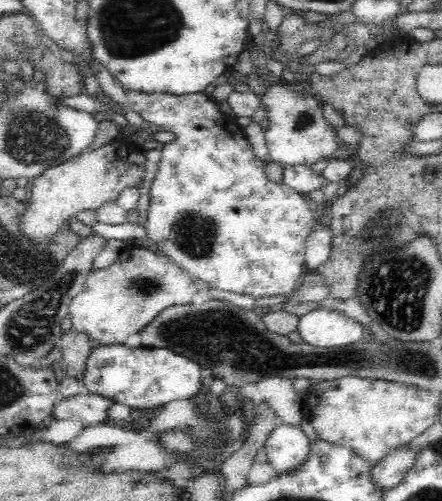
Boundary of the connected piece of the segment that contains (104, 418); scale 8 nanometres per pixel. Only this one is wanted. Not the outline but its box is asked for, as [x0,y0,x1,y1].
[52,394,113,427]

